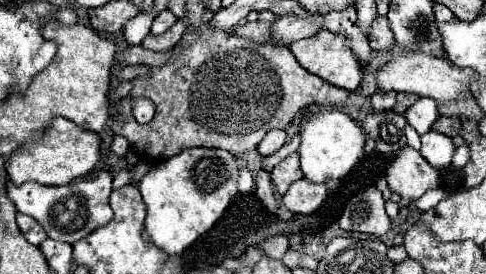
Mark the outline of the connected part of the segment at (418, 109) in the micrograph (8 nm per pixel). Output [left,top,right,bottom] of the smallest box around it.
[404,98,438,136]

